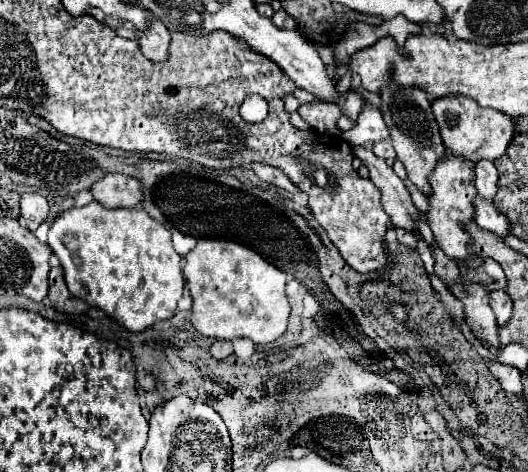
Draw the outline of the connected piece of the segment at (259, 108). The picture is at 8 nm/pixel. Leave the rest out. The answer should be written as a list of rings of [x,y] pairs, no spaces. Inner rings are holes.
[[[259,96],[247,98],[247,102],[243,102],[241,106],[241,116],[247,122],[261,122],[263,118],[267,118],[267,102],[263,102],[263,98]]]

